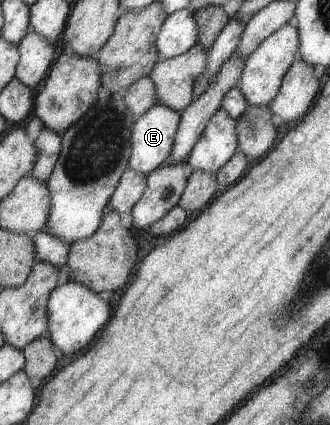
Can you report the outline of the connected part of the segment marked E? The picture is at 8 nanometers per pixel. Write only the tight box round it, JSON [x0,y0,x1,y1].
[129,103,181,176]

